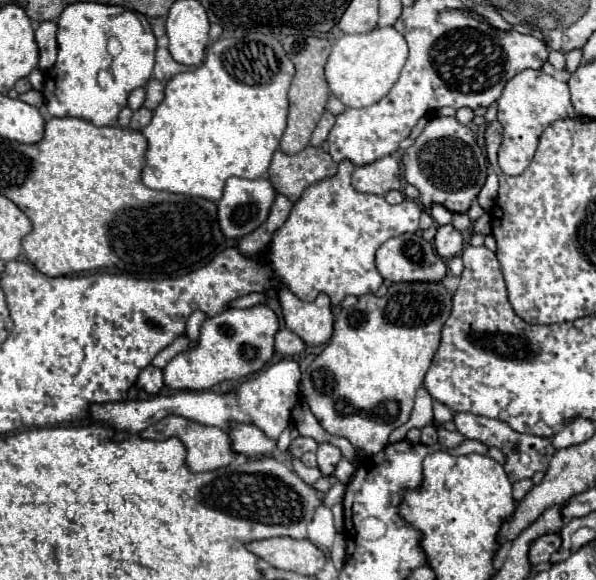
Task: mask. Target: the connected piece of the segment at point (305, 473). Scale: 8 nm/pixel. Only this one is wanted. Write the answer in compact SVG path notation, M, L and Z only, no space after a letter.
M297 457L291 459L291 465L293 465L293 469L299 473L299 477L301 477L305 483L309 483L309 485L313 485L313 483L321 477L321 471L319 471L319 469L309 469L309 467L305 467Z

